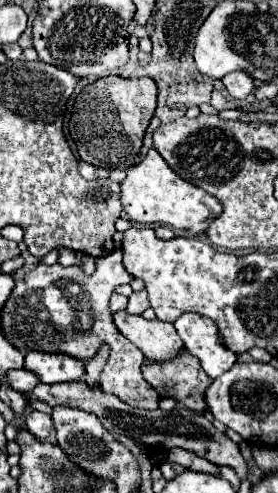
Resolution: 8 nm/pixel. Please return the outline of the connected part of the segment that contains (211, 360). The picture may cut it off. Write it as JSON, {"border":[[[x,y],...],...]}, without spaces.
{"border":[[[184,313],[174,321],[184,347],[196,355],[210,377],[220,377],[236,363],[236,353],[220,345],[218,327],[212,319],[198,313]]]}

